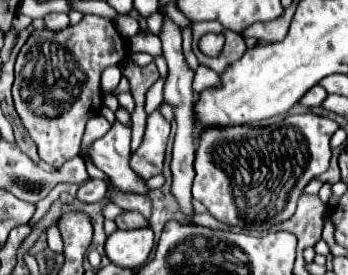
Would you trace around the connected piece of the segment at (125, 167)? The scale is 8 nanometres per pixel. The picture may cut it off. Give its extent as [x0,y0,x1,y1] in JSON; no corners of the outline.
[79,121,147,195]

